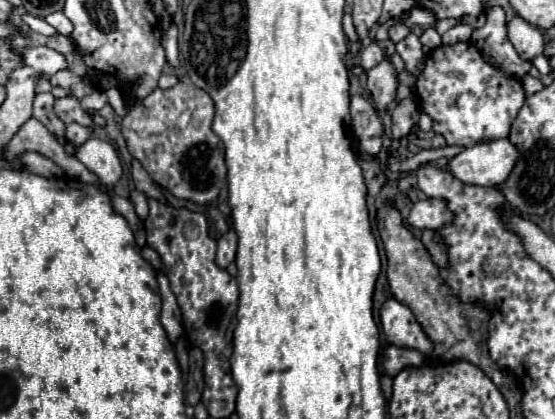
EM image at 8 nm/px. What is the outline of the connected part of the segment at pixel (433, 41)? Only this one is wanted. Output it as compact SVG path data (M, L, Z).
M428 27L428 29L420 35L420 41L422 41L424 53L430 53L432 49L436 49L436 47L442 45L442 37L440 37L440 33L438 33L434 27Z

